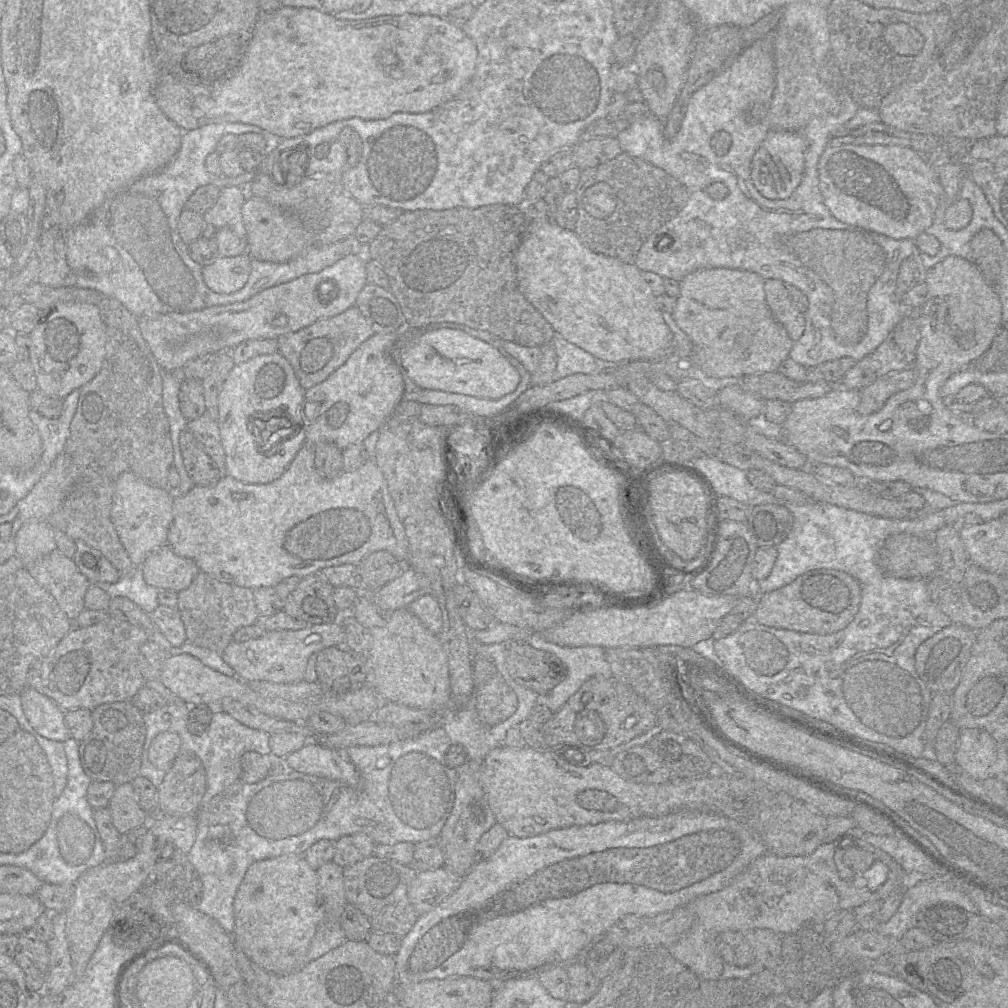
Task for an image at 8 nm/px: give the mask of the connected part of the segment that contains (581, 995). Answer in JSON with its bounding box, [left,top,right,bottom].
[566,961,601,1003]

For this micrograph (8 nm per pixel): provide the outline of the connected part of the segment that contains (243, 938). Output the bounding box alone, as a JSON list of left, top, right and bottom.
[234,854,325,975]

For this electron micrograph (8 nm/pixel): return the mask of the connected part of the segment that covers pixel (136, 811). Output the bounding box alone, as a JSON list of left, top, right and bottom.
[108,782,149,834]

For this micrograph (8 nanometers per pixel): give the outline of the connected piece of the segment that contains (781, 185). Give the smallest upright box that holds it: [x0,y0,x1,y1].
[751,129,807,200]

